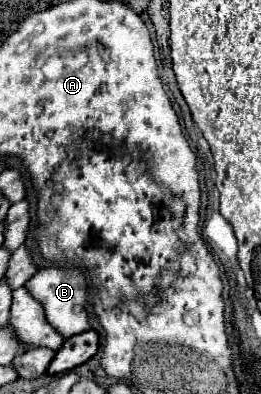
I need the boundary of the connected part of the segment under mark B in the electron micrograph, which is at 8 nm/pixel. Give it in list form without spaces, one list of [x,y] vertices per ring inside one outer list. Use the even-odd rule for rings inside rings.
[[[41,268],[27,282],[25,288],[45,306],[49,324],[53,324],[59,330],[59,334],[63,334],[65,338],[91,330],[89,312],[87,312],[87,278],[83,270],[79,268]]]

